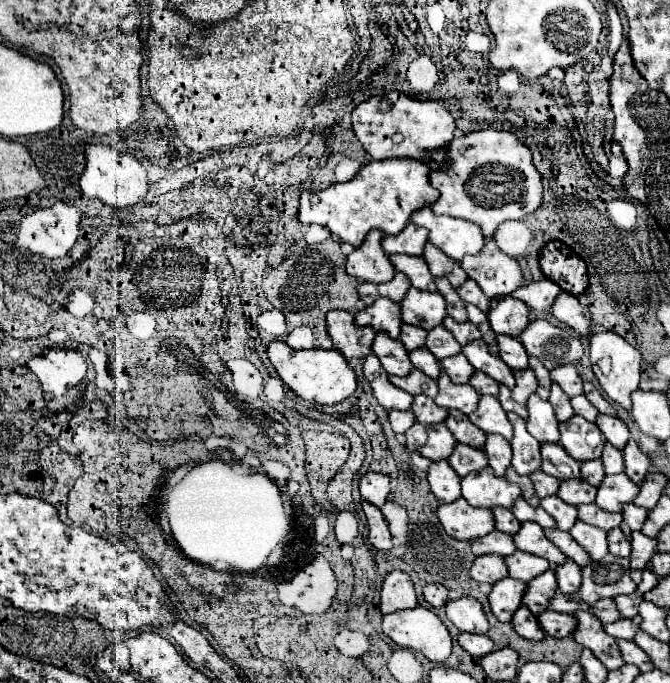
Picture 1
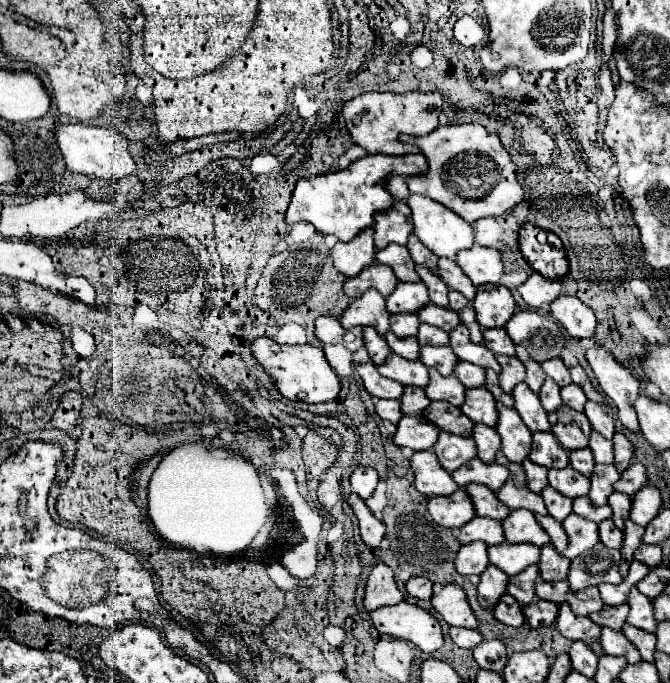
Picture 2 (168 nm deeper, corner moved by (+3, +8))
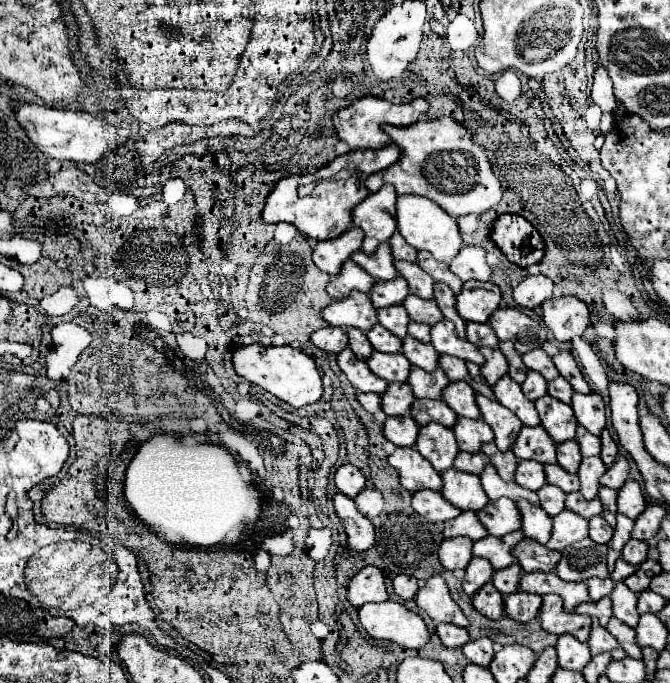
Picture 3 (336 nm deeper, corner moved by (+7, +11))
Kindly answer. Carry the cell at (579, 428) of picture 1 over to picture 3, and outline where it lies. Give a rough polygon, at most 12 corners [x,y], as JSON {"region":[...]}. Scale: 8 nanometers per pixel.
{"region":[[548,394],[534,404],[556,444],[576,436],[568,404]]}

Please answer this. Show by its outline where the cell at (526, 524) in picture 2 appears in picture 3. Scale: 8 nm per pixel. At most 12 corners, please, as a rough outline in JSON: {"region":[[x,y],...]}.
{"region":[[510,498],[490,500],[476,516],[492,536],[520,530]]}

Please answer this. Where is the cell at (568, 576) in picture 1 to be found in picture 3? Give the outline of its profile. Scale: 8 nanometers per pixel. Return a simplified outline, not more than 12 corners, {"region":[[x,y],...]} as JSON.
{"region":[[520,540],[512,556],[524,572],[556,572],[560,552]]}

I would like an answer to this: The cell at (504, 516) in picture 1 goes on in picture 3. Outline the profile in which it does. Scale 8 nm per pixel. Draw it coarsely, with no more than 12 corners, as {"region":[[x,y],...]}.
{"region":[[450,468],[440,494],[456,508],[488,504],[476,474]]}

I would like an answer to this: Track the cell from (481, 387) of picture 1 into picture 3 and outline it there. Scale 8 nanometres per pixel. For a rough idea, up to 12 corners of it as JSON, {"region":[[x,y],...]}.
{"region":[[440,354],[440,368],[446,376],[468,380],[466,364],[448,354]]}

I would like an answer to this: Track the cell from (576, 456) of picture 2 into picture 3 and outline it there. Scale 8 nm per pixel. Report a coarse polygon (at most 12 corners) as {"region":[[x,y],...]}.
{"region":[[576,440],[556,444],[558,464],[566,472],[580,466]]}

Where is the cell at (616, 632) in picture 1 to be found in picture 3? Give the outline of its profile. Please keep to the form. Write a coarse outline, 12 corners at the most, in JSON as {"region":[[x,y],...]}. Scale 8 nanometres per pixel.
{"region":[[608,596],[578,604],[580,614],[596,616],[602,626],[612,618]]}

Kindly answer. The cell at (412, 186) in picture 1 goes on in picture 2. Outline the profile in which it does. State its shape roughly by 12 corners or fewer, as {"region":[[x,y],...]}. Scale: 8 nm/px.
{"region":[[366,155],[300,179],[286,223],[354,239],[392,207],[390,175],[426,175],[424,155]]}

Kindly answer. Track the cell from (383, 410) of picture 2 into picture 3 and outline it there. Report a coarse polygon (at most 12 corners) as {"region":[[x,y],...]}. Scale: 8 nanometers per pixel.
{"region":[[358,392],[358,402],[366,412],[380,410],[378,394]]}

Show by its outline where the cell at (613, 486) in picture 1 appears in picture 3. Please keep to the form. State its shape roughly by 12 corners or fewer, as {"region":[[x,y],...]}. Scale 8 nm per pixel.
{"region":[[598,456],[582,458],[578,468],[580,492],[596,498],[600,476],[606,472]]}

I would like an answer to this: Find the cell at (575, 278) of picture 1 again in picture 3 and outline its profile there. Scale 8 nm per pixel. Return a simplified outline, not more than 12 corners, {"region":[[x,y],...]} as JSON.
{"region":[[518,214],[494,220],[490,240],[520,268],[538,264],[544,240]]}

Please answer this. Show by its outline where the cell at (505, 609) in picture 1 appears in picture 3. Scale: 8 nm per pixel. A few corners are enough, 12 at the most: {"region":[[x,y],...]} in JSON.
{"region":[[472,558],[462,590],[472,596],[480,584],[492,580],[488,560]]}

